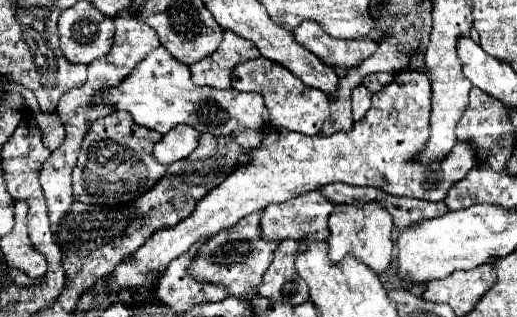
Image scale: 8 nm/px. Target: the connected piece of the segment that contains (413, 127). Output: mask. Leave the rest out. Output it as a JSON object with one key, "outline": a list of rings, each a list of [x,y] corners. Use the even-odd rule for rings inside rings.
{"outline":[[[402,71],[380,93],[374,93],[370,111],[366,113],[362,121],[354,125],[350,133],[334,133],[330,137],[320,137],[320,135],[306,137],[288,129],[272,129],[266,135],[262,147],[254,151],[254,163],[240,167],[232,175],[228,175],[228,179],[222,185],[218,185],[214,191],[210,191],[196,205],[194,213],[186,217],[184,221],[180,221],[176,227],[166,227],[166,229],[156,231],[138,251],[132,253],[132,261],[120,263],[108,277],[116,281],[120,287],[142,287],[154,279],[154,275],[150,275],[152,271],[158,271],[158,273],[164,271],[164,267],[168,267],[172,259],[186,253],[200,237],[212,237],[220,233],[222,229],[228,229],[234,223],[238,223],[242,217],[254,211],[262,211],[264,207],[268,207],[268,203],[284,203],[284,201],[294,199],[296,195],[316,191],[328,183],[340,181],[348,185],[368,185],[368,187],[384,189],[390,195],[414,197],[414,199],[424,199],[424,201],[444,201],[444,197],[448,195],[448,189],[460,179],[464,179],[472,167],[476,167],[478,149],[472,141],[458,139],[456,147],[452,147],[452,151],[444,159],[434,161],[432,165],[420,163],[418,161],[420,151],[424,151],[428,143],[428,135],[430,135],[430,111],[432,111],[432,87],[428,83],[428,77],[418,71]]]}

